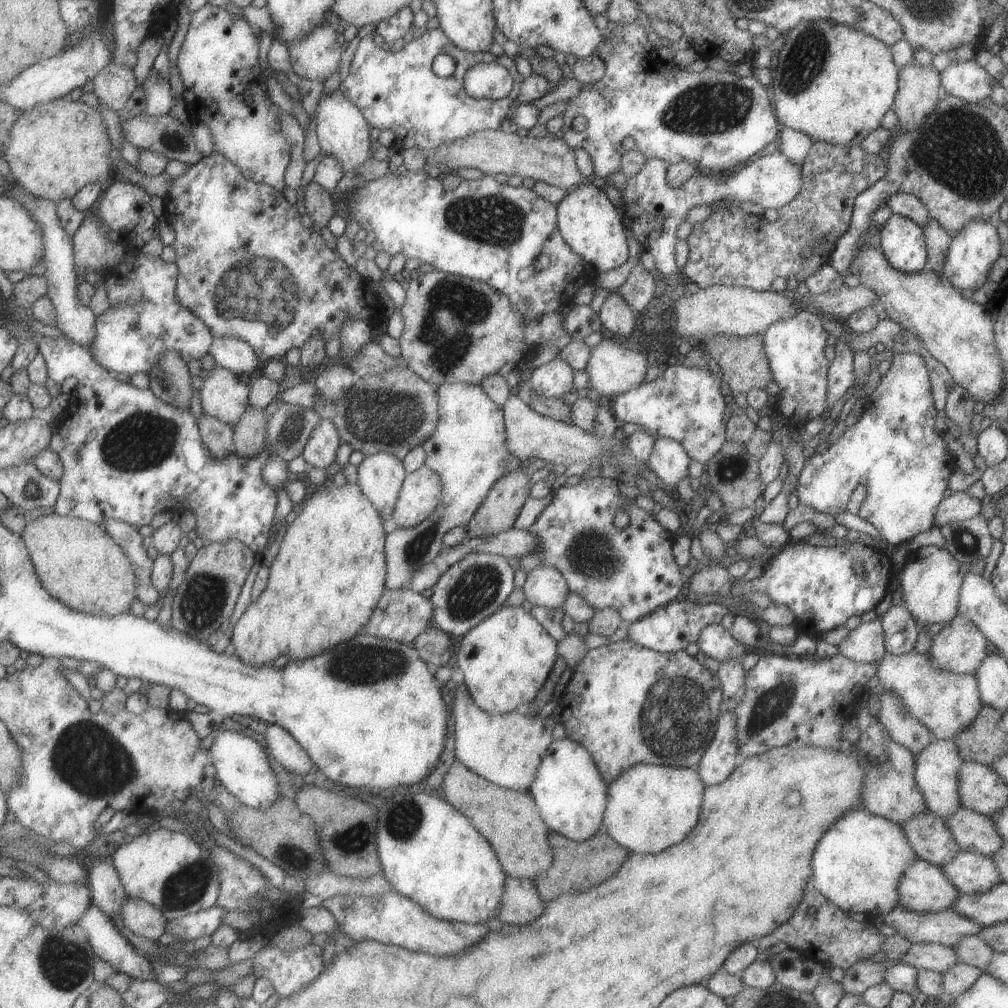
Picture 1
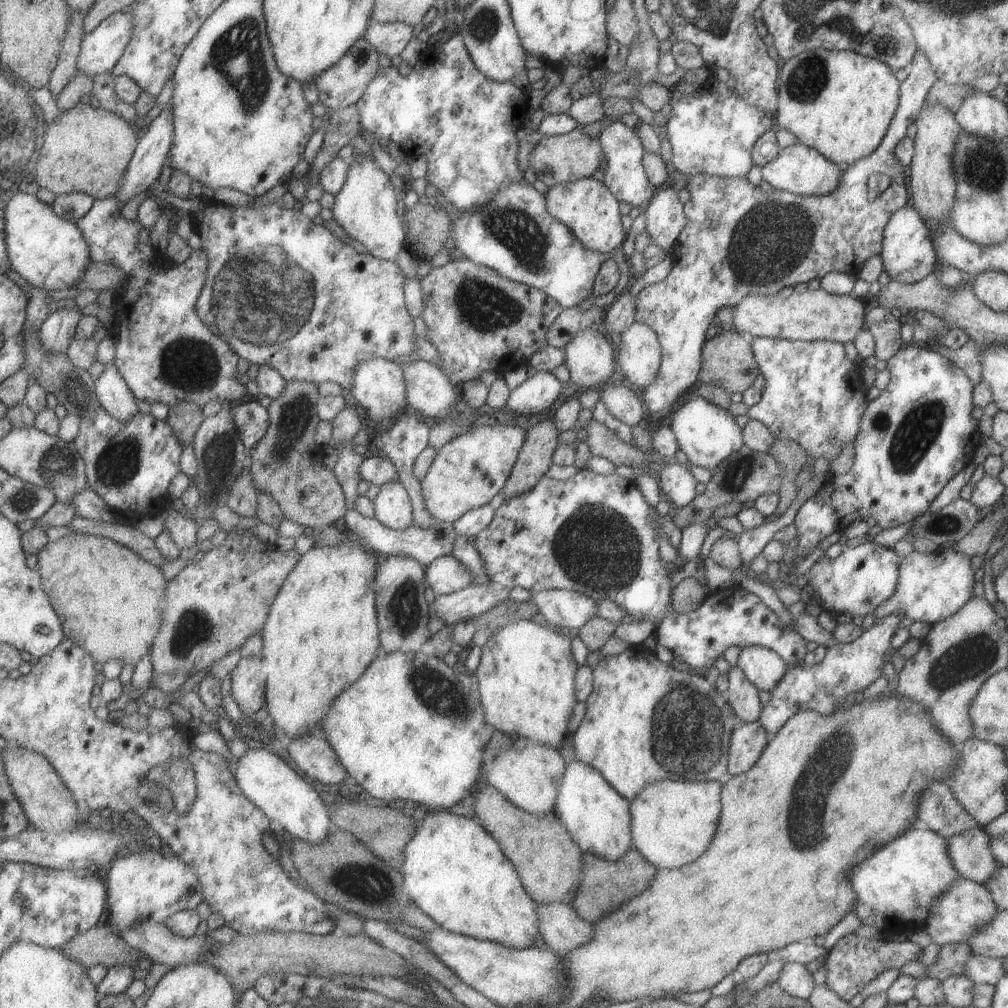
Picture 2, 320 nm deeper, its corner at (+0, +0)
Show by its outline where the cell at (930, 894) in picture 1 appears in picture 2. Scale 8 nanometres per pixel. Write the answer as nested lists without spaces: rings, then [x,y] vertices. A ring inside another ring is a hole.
[[[959,877],[954,885],[934,899],[933,902],[923,927],[931,937],[931,942],[939,948],[953,943],[965,943],[975,932],[986,927],[1000,910],[984,884],[963,877]]]

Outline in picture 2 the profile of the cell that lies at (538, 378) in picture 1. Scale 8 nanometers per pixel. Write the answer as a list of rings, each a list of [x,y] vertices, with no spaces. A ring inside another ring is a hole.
[[[537,371],[517,388],[510,390],[505,408],[521,416],[543,412],[559,396],[563,388],[561,383],[550,372]]]

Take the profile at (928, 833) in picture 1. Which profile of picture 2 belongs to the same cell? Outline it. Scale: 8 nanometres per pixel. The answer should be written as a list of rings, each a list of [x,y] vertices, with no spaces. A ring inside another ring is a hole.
[[[982,827],[953,835],[946,841],[952,865],[964,879],[984,884],[998,871],[999,864],[989,850],[990,838]]]

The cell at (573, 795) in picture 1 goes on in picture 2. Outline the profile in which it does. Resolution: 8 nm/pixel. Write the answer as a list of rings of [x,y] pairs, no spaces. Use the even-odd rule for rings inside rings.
[[[573,760],[565,765],[558,786],[553,814],[567,829],[583,853],[591,853],[607,861],[621,858],[632,846],[630,835],[630,802],[590,766]]]

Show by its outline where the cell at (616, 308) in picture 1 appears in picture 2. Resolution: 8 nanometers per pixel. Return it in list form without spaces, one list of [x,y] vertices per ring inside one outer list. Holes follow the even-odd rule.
[[[633,322],[620,334],[618,378],[627,378],[643,390],[656,377],[660,360],[656,334],[647,325]]]

